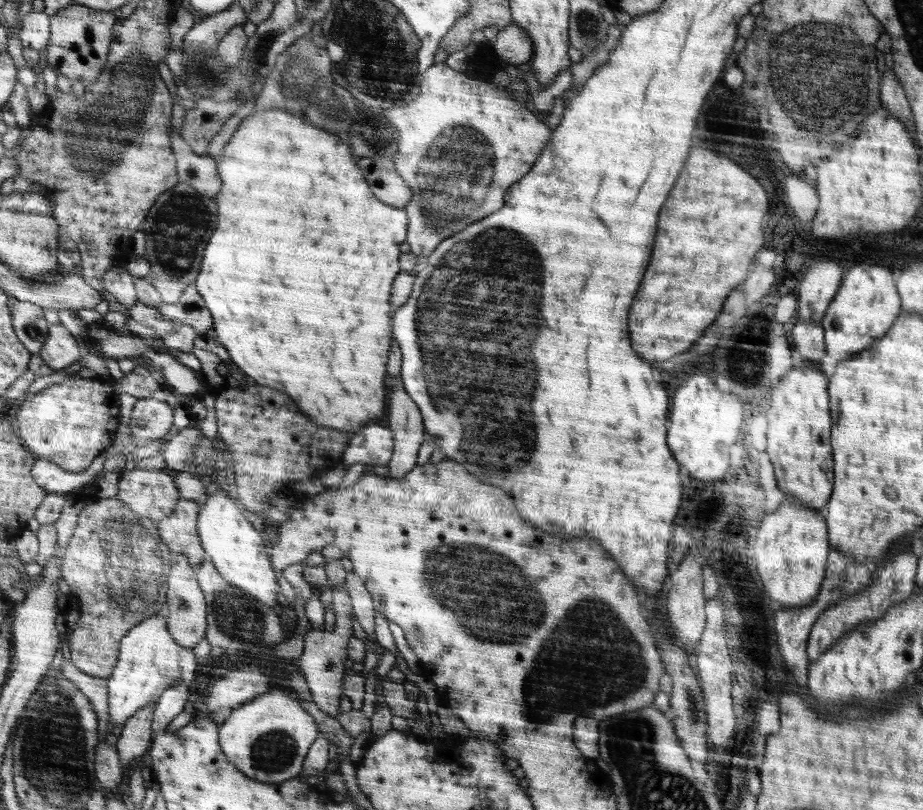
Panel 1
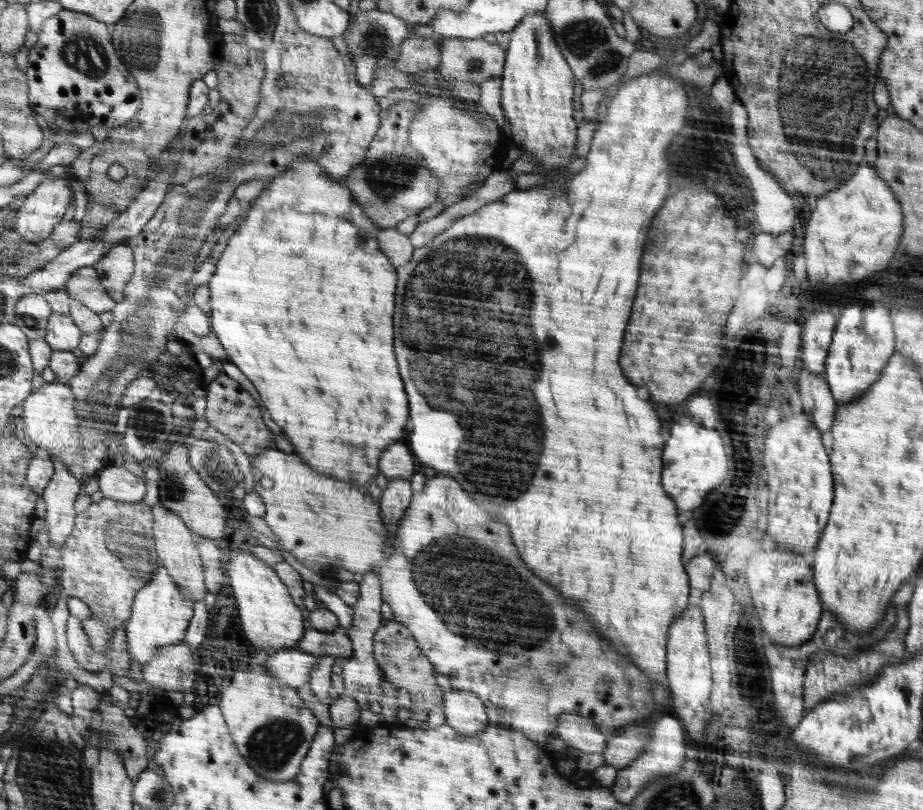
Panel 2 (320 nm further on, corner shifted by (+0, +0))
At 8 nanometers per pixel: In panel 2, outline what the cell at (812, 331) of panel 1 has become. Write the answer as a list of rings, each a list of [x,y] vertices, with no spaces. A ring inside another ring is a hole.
[[[802,367],[798,386],[803,413],[814,419],[819,430],[830,431],[837,404],[830,392],[824,374],[810,374]]]

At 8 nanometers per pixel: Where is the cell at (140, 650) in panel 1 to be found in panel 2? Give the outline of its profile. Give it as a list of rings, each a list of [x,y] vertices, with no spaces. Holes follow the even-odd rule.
[[[159,562],[158,570],[154,574],[151,582],[144,585],[135,597],[135,602],[131,606],[131,618],[122,627],[127,636],[127,648],[130,656],[142,664],[146,665],[160,647],[179,644],[186,640],[186,632],[194,616],[194,602],[187,597],[179,584],[175,582],[166,570],[166,567]]]

